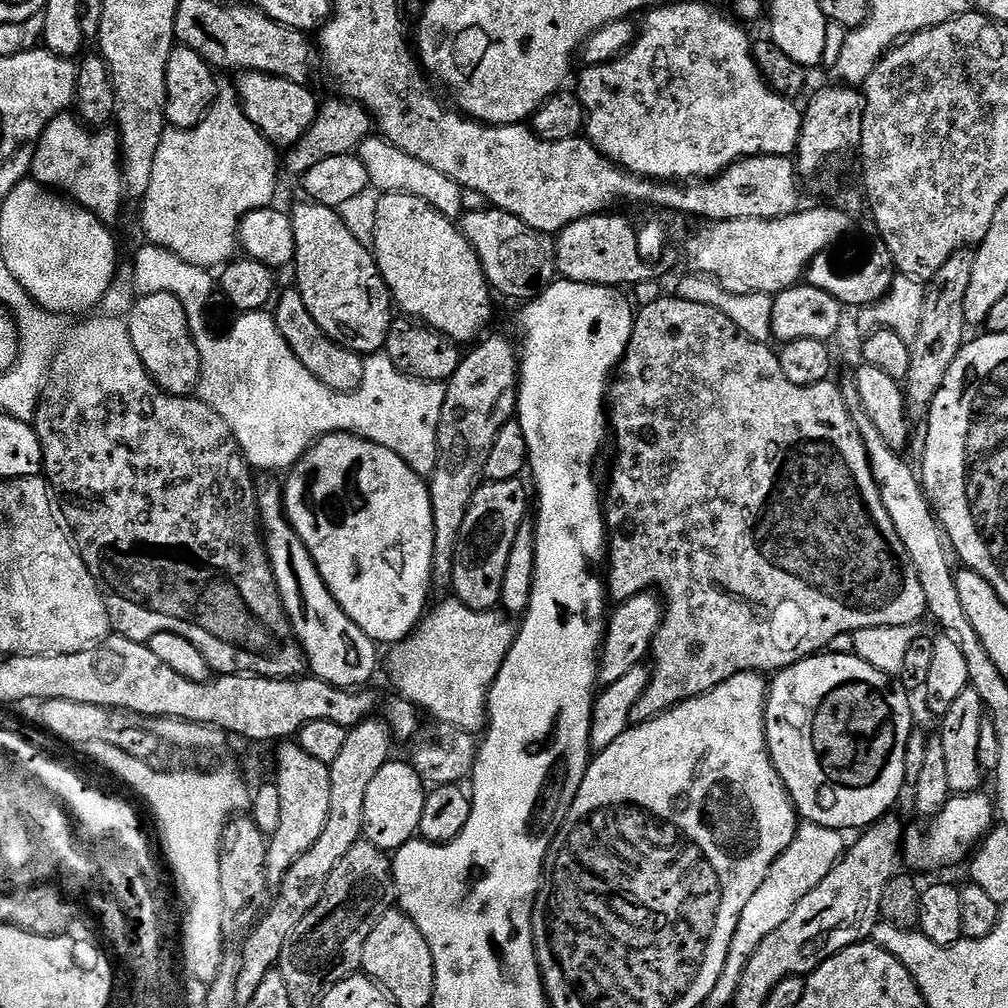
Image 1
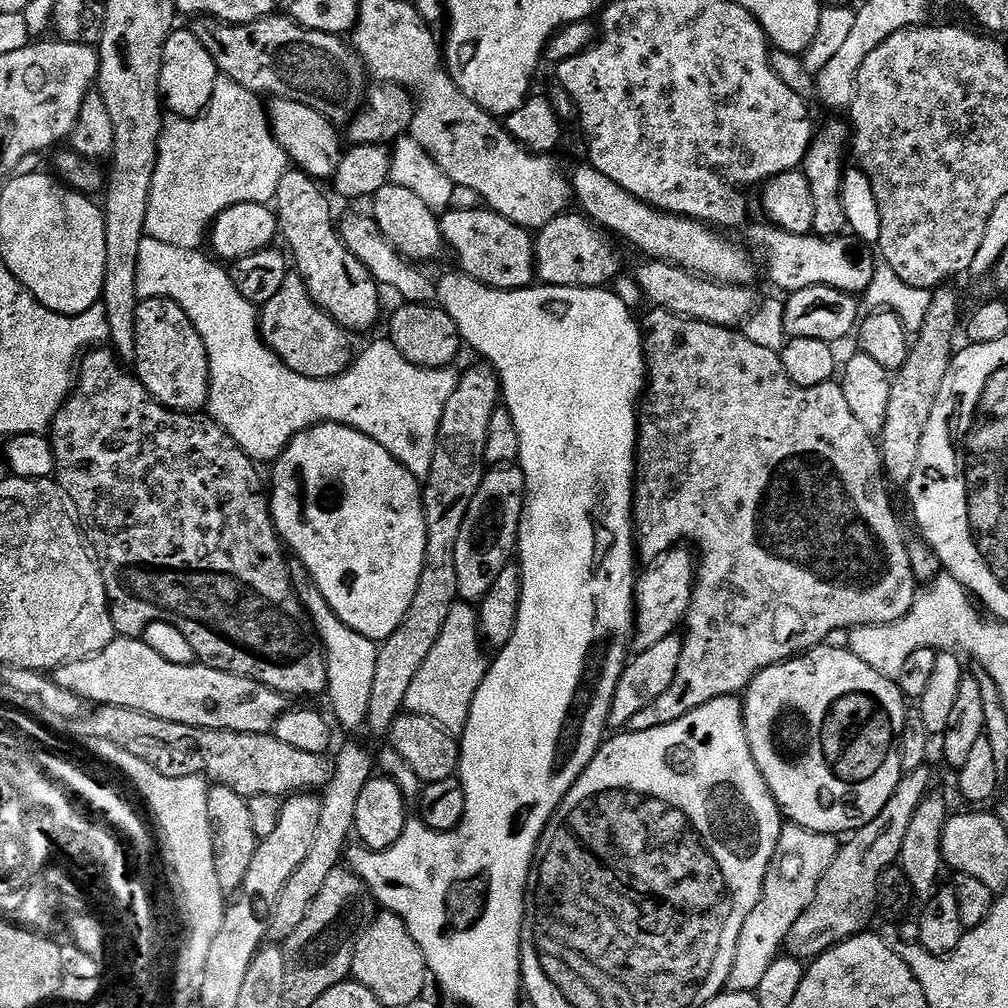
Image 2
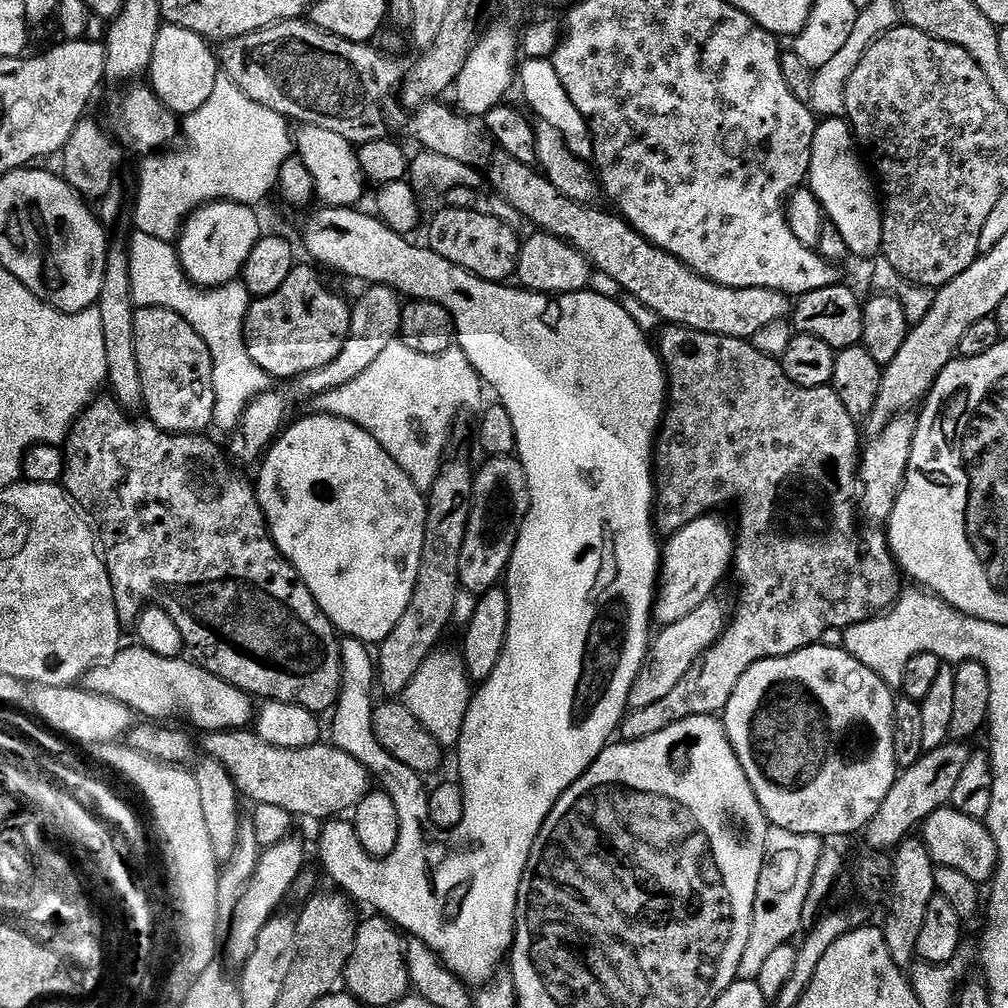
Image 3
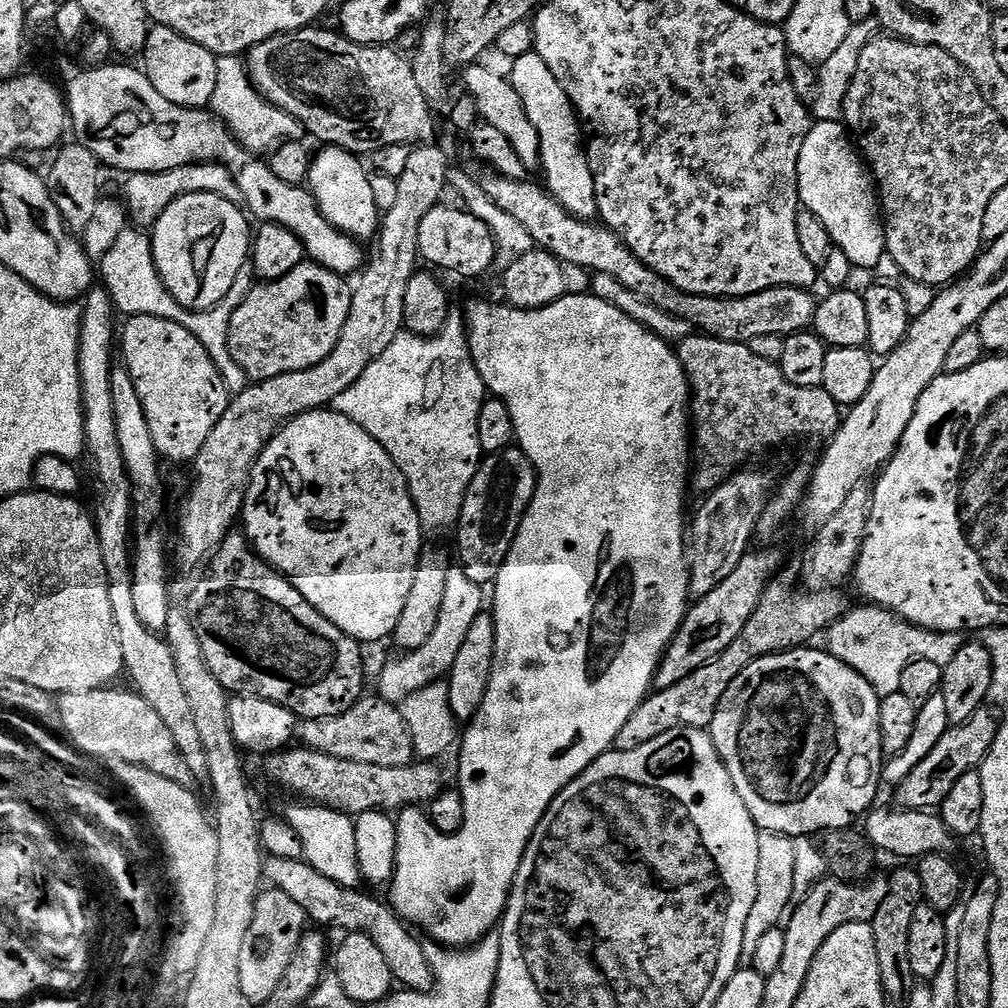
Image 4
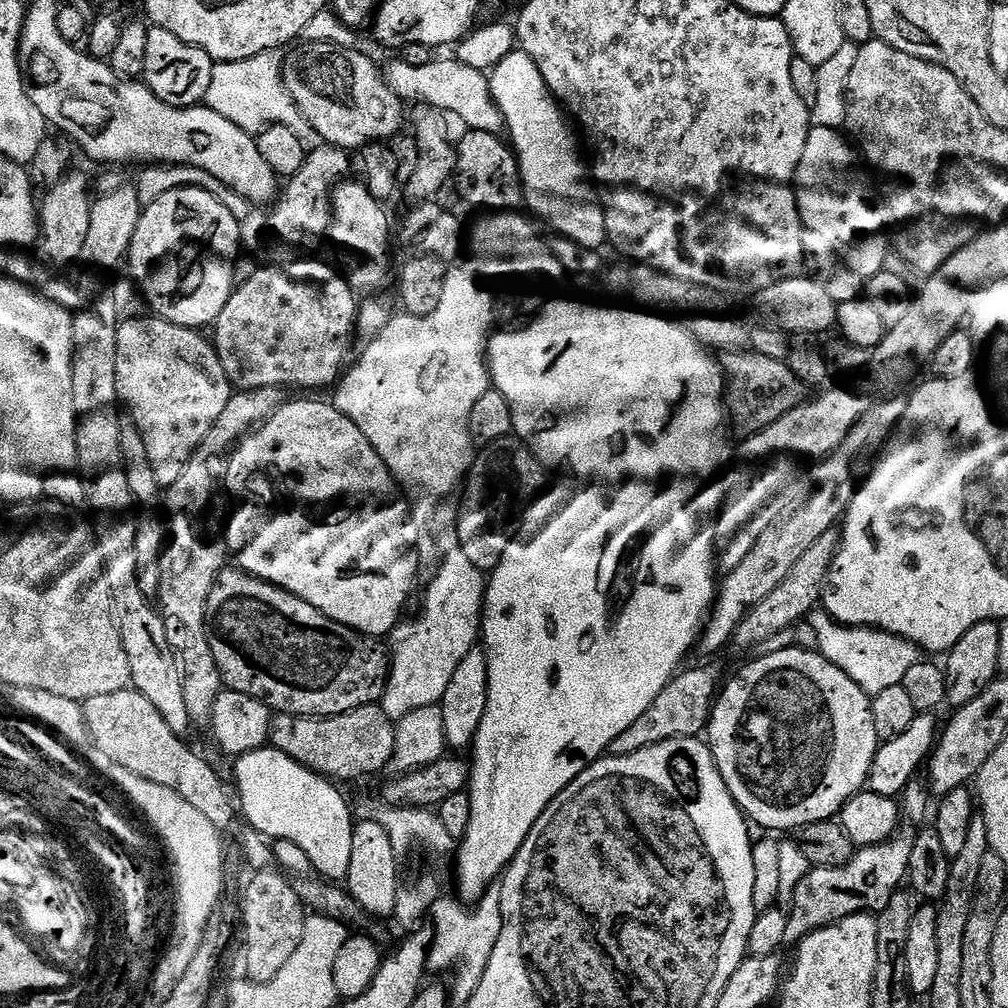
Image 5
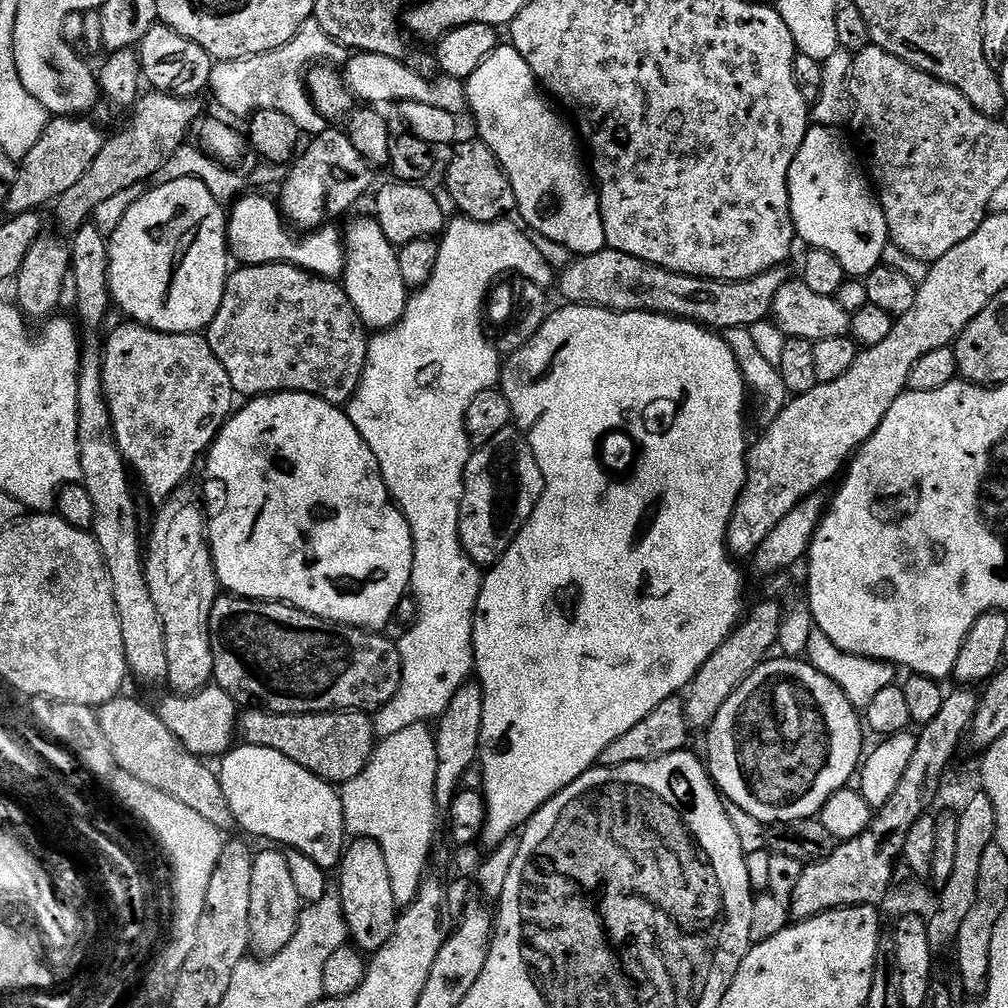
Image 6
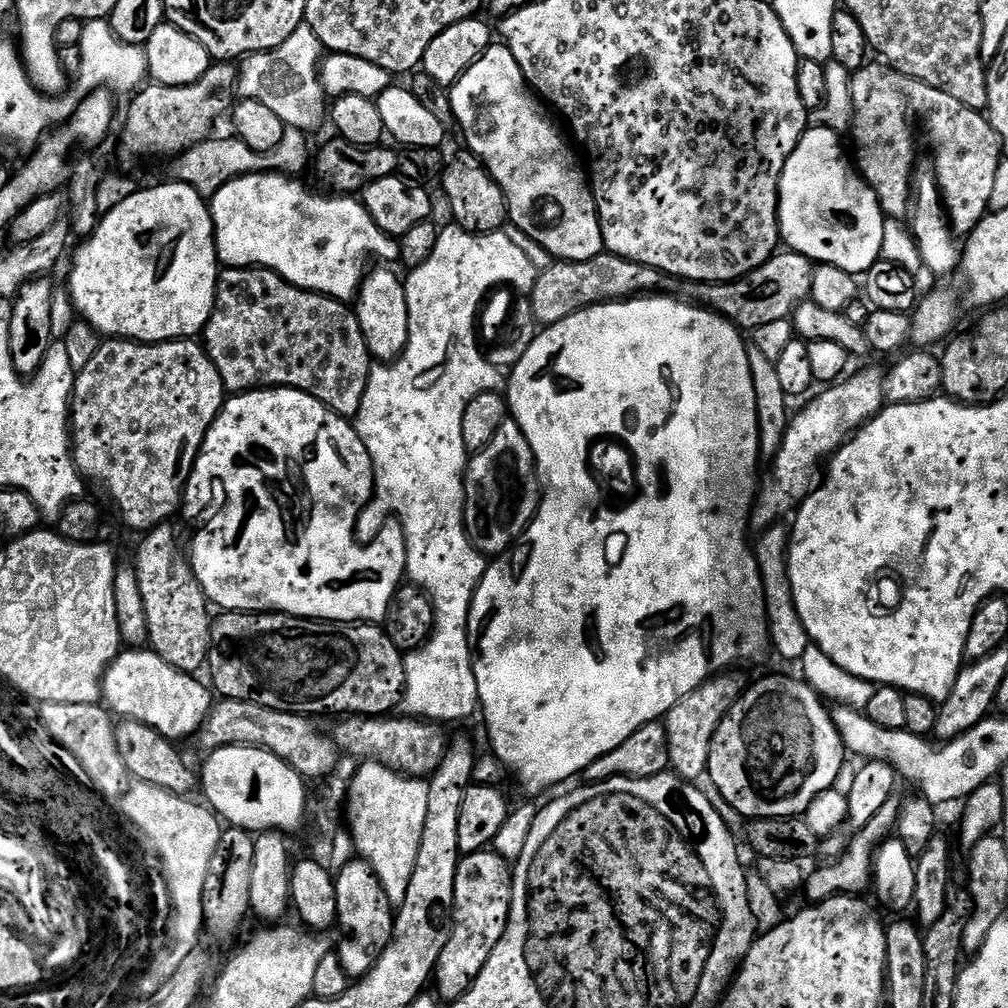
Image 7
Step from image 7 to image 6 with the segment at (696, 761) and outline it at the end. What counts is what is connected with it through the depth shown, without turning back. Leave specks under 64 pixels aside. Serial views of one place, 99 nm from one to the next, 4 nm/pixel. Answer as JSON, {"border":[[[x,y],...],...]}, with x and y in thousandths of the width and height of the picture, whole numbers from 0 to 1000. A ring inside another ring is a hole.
{"border":[[[763,594],[748,600],[747,603],[745,600],[744,606],[722,630],[720,637],[716,637],[716,641],[712,641],[712,645],[708,645],[708,649],[700,653],[696,665],[692,665],[692,669],[678,688],[679,707],[683,713],[684,723],[702,723],[708,716],[712,704],[720,700],[720,692],[724,692],[724,688],[728,688],[728,685],[732,685],[732,681],[736,681],[736,677],[744,673],[744,669],[752,660],[763,654],[765,647],[762,646],[771,642],[779,604],[773,603],[768,597],[769,594]]]}

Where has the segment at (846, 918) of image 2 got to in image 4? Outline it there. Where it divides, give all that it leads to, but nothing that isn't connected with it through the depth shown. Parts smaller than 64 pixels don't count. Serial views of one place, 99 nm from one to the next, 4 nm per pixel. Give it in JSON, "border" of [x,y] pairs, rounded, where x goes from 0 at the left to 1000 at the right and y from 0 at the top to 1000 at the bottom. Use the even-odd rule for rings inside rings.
{"border":[[[977,700],[972,702],[966,712],[962,712],[953,718],[945,718],[935,728],[931,740],[907,760],[907,764],[891,779],[893,794],[901,804],[929,804],[937,797],[938,788],[950,777],[950,772],[959,766],[967,766],[974,755],[980,750],[982,740],[986,740],[986,734],[992,724],[992,715],[986,709],[985,703]]]}

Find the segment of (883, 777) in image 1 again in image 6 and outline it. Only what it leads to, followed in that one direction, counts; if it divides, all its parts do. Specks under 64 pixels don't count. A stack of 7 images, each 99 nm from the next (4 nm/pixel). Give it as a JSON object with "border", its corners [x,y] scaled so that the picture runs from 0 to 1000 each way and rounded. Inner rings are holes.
{"border":[[[763,653],[752,660],[744,673],[720,692],[720,700],[712,704],[708,716],[700,723],[700,761],[707,778],[723,799],[731,798],[758,819],[813,811],[821,793],[846,777],[859,746],[859,722],[854,707],[837,691],[833,682],[801,654],[773,654]]]}

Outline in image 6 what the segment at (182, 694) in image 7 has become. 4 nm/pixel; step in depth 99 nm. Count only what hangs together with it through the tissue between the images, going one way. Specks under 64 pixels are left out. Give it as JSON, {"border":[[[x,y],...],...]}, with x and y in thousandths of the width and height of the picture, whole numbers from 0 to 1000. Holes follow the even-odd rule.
{"border":[[[207,681],[188,690],[167,688],[157,701],[157,709],[165,724],[169,724],[169,728],[173,728],[173,732],[177,732],[177,736],[181,736],[181,740],[193,750],[218,752],[222,747],[229,746],[235,737],[236,699],[219,683]]]}

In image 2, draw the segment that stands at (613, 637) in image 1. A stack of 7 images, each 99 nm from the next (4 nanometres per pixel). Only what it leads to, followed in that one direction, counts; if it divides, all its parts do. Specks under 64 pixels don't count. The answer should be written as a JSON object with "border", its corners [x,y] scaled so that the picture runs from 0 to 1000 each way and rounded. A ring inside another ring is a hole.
{"border":[[[672,542],[666,548],[646,557],[640,563],[643,564],[640,567],[638,564],[632,570],[629,622],[625,634],[626,642],[631,647],[645,645],[645,641],[668,630],[680,618],[687,596],[687,583],[690,579],[691,559],[691,553],[682,543]]]}

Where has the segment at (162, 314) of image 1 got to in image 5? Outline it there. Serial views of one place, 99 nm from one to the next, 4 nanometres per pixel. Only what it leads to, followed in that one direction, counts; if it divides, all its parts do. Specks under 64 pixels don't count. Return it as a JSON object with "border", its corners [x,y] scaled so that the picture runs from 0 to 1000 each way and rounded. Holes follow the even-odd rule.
{"border":[[[140,312],[134,317],[120,317],[115,326],[113,371],[122,408],[145,440],[149,462],[153,462],[153,474],[157,474],[160,485],[166,486],[181,474],[181,466],[196,446],[200,435],[208,431],[208,423],[212,423],[220,407],[224,407],[224,399],[228,399],[232,388],[224,367],[220,367],[211,338],[207,334],[205,337],[195,326],[173,323],[150,312]]]}

